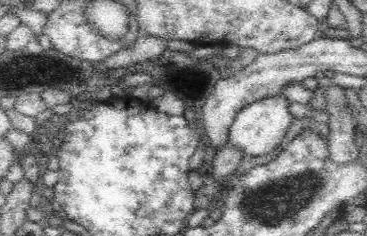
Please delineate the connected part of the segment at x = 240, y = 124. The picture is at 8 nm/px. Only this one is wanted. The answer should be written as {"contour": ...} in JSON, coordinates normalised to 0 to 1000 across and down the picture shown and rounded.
{"contour":[[[763,398],[719,411],[657,458],[627,534],[621,559],[621,619],[665,644],[676,661],[719,661],[741,644],[768,602],[779,559],[796,534],[798,496],[785,466],[793,432]]]}

